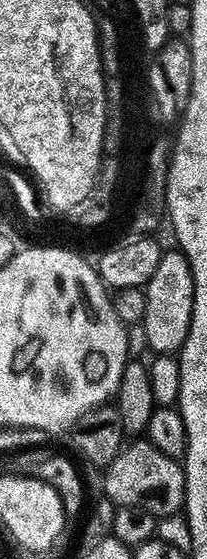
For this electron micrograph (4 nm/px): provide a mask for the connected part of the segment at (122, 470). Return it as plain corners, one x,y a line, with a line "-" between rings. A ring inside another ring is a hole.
136,440
125,445
103,474
104,490
113,502
113,507
144,509
160,520
185,509
188,478
184,475
183,465
177,459
166,456
166,452
158,452
158,448
154,448
150,441

